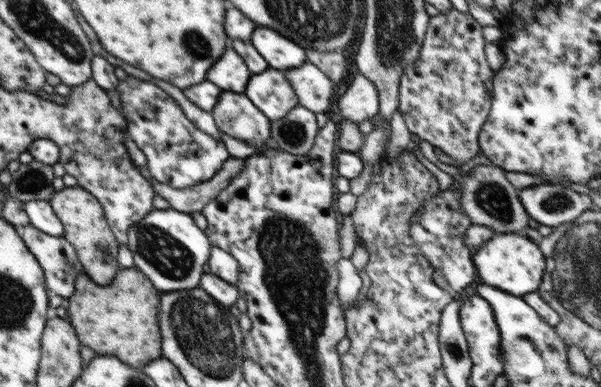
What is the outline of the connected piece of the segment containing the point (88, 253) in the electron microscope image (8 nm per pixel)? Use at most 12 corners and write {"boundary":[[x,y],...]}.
{"boundary":[[81,186],[51,207],[84,273],[107,285],[119,243],[102,205]]}

